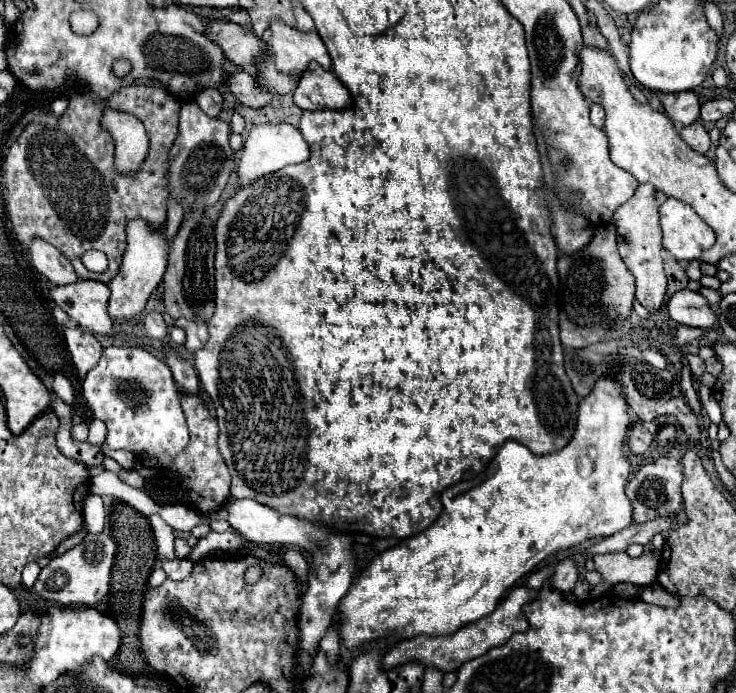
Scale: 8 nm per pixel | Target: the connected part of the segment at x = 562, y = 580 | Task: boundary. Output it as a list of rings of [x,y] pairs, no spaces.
[[[569,558],[561,560],[555,568],[555,580],[553,580],[553,586],[559,590],[559,592],[565,592],[565,594],[571,594],[571,590],[575,588],[575,582],[577,582],[577,564]]]

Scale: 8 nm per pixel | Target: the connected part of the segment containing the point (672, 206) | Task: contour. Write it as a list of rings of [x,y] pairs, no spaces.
[[[667,198],[659,208],[661,214],[661,230],[663,230],[663,248],[671,252],[679,262],[693,262],[699,254],[715,244],[715,232],[697,216],[697,212],[675,198]]]

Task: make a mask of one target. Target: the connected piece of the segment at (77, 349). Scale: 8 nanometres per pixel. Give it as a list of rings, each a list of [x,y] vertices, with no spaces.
[[[81,326],[67,328],[65,330],[65,340],[67,340],[69,352],[71,352],[73,364],[75,364],[77,372],[79,372],[79,376],[83,378],[87,374],[87,370],[97,366],[97,362],[99,362],[99,358],[103,354],[103,348],[97,342],[95,334],[83,330]]]

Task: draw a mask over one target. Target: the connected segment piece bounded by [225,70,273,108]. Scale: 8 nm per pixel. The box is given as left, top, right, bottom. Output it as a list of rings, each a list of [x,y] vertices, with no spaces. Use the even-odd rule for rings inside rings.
[[[239,70],[231,76],[225,78],[225,86],[229,86],[229,92],[243,104],[243,106],[251,106],[251,108],[263,108],[273,94],[267,94],[263,90],[257,88],[255,80],[251,74]]]

